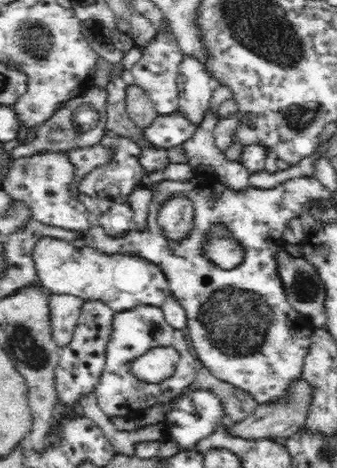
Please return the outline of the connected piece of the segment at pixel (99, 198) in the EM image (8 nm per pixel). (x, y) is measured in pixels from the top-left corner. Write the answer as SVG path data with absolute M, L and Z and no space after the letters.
M104 128L99 144L110 151L111 160L108 163L95 167L90 173L83 175L78 182L77 199L90 211L95 224L102 227L107 235L120 238L135 230L133 212L127 201L127 196L132 193L138 182L148 174L146 166L140 162L142 151L136 140L122 137L116 132Z

